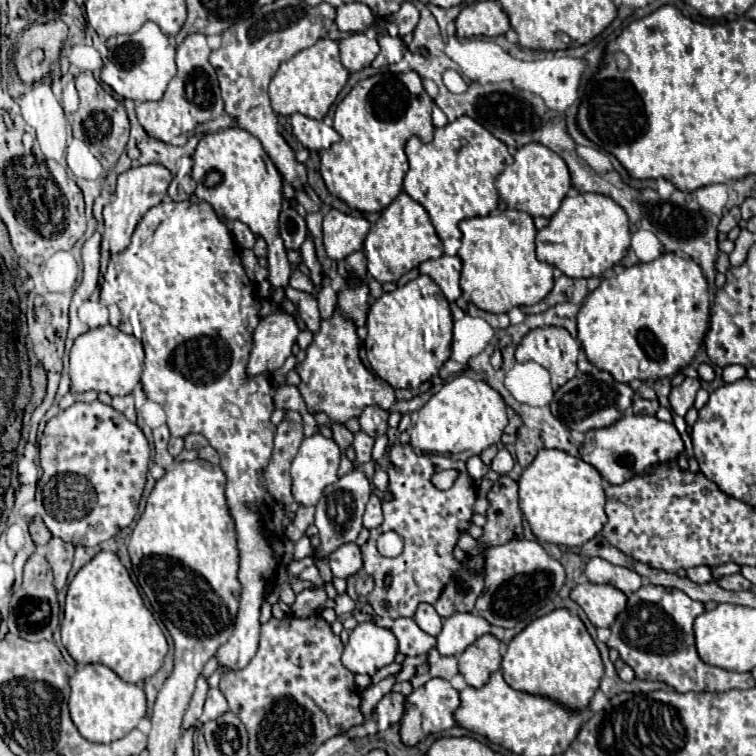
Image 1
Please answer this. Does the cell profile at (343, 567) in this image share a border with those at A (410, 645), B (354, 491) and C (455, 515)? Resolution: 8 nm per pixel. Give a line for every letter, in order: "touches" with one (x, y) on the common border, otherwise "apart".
A: apart
B: touches (339, 547)
C: touches (362, 559)

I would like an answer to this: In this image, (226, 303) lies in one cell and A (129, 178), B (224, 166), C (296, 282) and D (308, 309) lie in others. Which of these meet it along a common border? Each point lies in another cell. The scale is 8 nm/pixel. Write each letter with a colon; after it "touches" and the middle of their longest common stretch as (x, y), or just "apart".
A: touches (137, 224)
B: touches (210, 205)
C: apart
D: apart

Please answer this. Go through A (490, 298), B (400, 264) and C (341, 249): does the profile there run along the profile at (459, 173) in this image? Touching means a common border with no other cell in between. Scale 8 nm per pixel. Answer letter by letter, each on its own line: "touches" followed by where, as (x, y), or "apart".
A: touches (471, 217)
B: touches (425, 211)
C: apart

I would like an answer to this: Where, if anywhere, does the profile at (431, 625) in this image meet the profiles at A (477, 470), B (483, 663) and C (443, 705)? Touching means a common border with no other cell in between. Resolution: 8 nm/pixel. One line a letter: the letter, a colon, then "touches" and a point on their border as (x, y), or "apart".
A: apart
B: apart
C: apart

